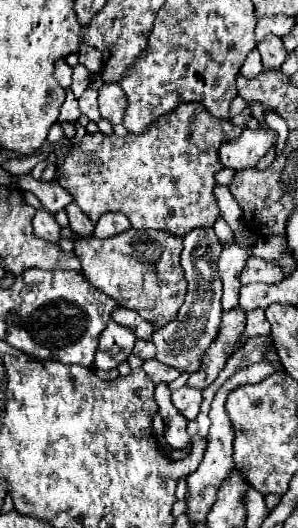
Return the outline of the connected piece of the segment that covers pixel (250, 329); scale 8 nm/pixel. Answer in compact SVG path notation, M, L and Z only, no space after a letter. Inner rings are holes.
M255 309L255 311L247 311L247 331L243 333L241 341L237 343L237 349L243 347L246 341L255 337L255 335L269 335L271 333L271 325L263 315L263 309Z

